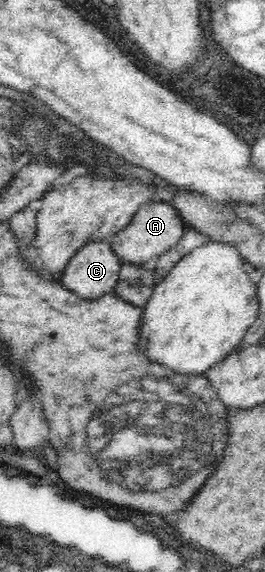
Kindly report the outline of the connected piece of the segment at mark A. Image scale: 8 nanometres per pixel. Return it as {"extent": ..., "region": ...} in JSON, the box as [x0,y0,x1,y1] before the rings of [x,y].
{"extent":[110,202,188,264],"region":[[[148,202],[134,212],[126,228],[110,237],[110,247],[122,262],[144,264],[151,258],[161,256],[172,244],[176,244],[187,230],[188,226],[174,207],[164,202]]]}

